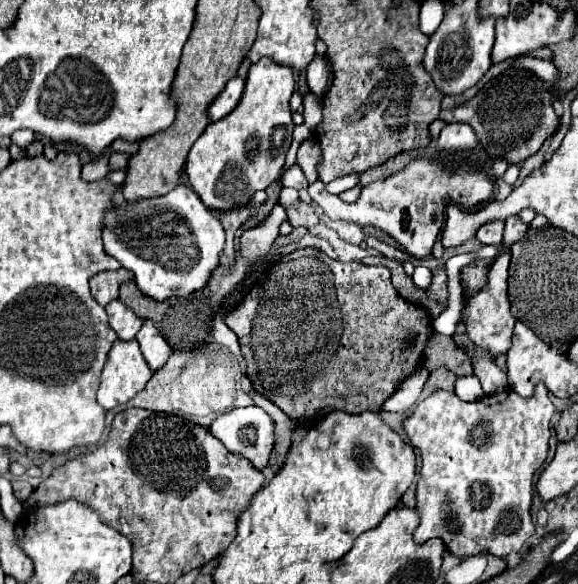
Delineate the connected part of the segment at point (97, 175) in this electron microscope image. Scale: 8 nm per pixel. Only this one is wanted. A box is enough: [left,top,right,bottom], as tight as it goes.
[81,154,109,182]

